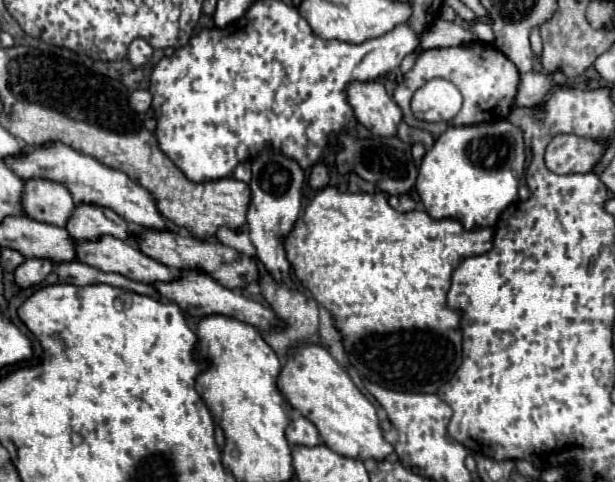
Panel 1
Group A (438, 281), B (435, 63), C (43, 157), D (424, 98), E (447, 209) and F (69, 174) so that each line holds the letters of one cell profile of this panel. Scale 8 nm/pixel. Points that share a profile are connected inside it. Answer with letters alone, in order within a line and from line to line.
A
B
C F
D
E

